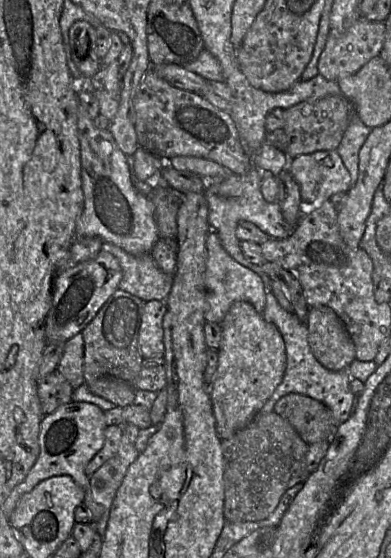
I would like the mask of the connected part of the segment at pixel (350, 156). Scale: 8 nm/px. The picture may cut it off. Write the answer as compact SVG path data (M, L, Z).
M354 112L351 116L347 129L339 147L336 149L351 177L353 186L359 173L359 151L371 132L371 128L366 126L360 117Z

